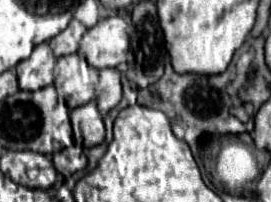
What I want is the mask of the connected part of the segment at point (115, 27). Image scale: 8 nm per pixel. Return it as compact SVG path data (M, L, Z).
M122 17L100 19L92 29L88 29L80 41L80 53L86 57L88 65L96 69L116 67L126 63L130 49L128 25Z

